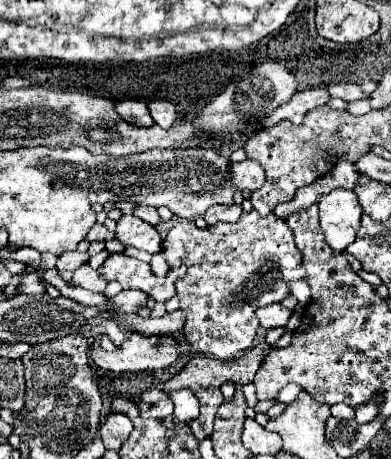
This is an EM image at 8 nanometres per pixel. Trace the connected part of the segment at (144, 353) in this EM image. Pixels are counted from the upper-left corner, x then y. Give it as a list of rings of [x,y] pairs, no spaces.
[[[132,333],[118,351],[106,353],[96,343],[92,345],[92,359],[98,367],[116,373],[158,371],[170,367],[180,357],[180,345],[174,337],[142,337]]]

